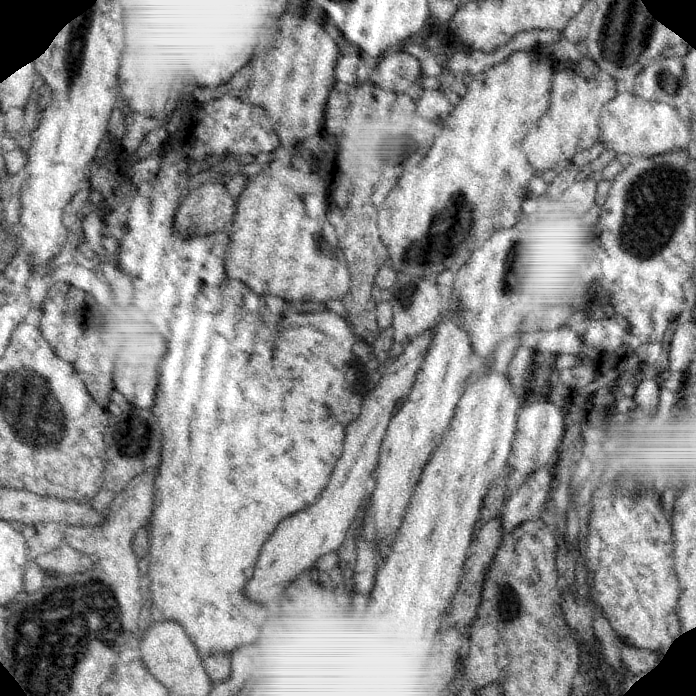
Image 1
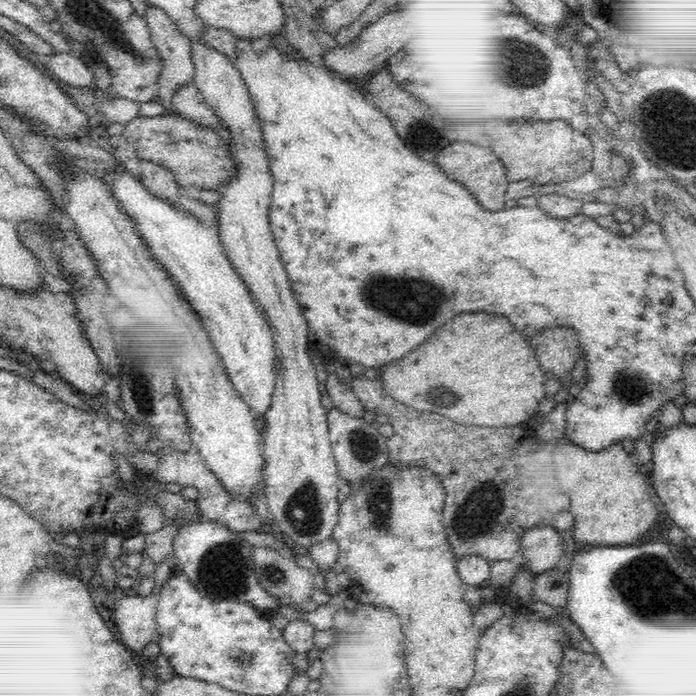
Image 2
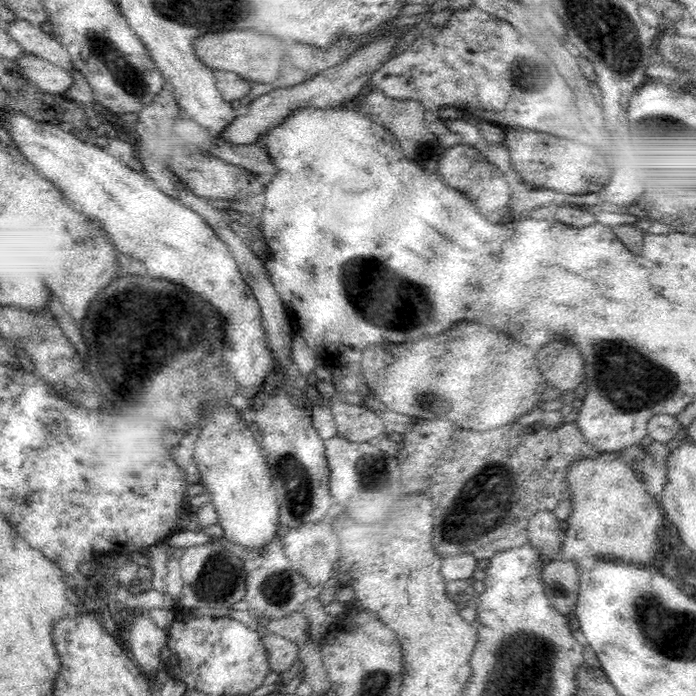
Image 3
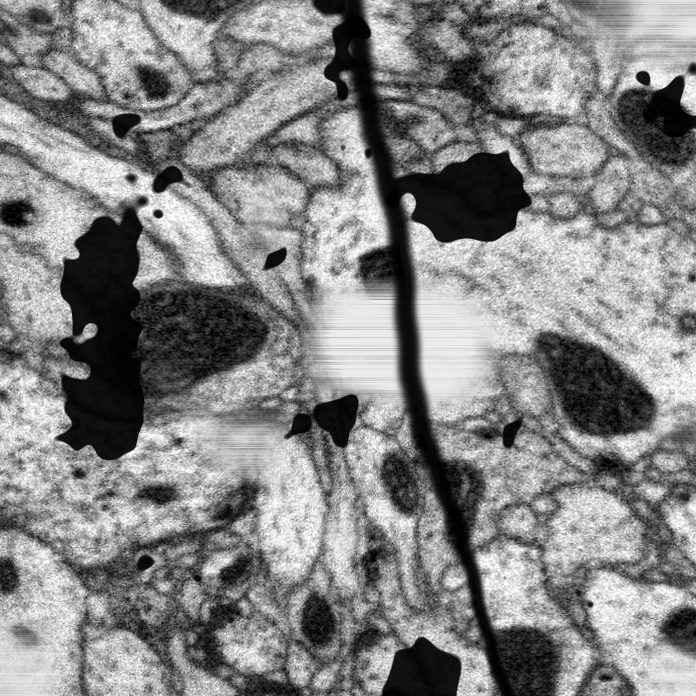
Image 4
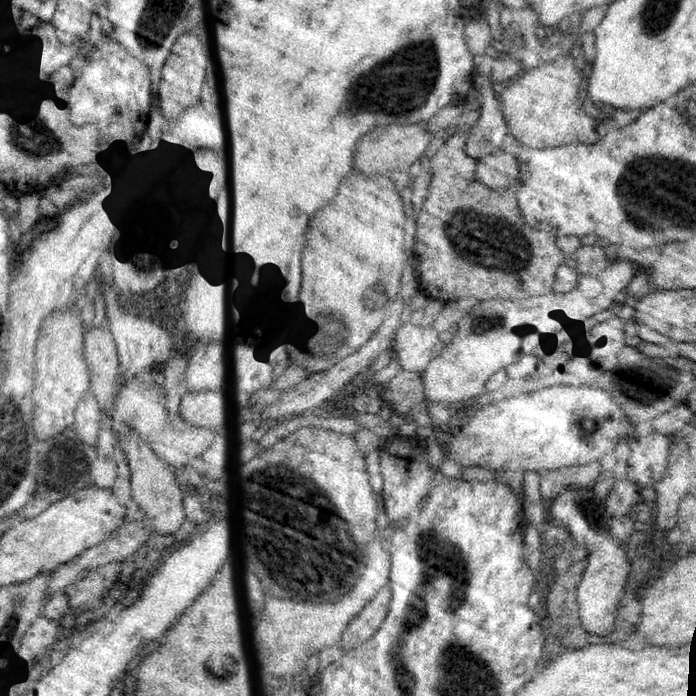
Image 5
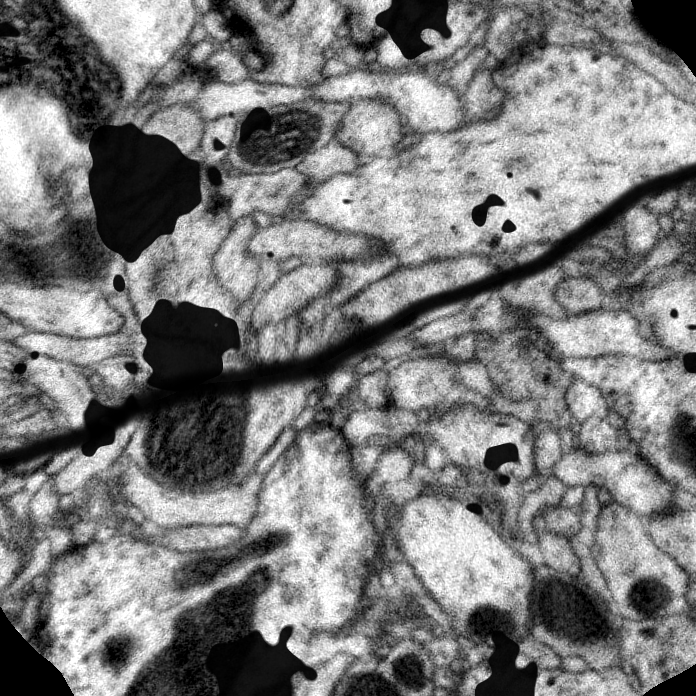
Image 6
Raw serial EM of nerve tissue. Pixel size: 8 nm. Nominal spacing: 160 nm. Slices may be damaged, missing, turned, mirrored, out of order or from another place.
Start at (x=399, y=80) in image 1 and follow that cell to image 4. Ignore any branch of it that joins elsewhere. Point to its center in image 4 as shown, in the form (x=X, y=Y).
(x=518, y=521)

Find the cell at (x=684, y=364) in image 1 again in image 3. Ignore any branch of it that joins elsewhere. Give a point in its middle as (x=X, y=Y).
(x=147, y=644)

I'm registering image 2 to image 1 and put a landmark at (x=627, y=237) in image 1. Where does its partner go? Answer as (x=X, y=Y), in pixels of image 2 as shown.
(x=244, y=634)

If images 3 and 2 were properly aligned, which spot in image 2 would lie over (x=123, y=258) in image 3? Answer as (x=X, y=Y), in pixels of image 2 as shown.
(x=135, y=266)

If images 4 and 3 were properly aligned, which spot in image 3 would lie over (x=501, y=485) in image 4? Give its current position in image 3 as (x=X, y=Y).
(x=537, y=477)

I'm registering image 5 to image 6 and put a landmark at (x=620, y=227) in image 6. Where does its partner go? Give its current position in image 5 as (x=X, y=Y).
(x=466, y=93)

